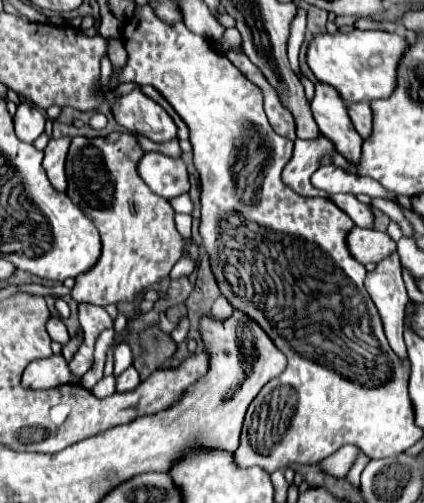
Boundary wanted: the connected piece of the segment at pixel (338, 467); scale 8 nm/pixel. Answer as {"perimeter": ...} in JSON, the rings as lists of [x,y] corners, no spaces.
{"perimeter":[[[344,444],[340,450],[336,450],[332,456],[328,456],[328,458],[322,462],[322,468],[324,468],[324,472],[328,472],[328,474],[332,474],[332,476],[342,478],[342,476],[348,474],[348,470],[350,470],[356,454],[358,454],[358,448],[356,448],[356,446]]]}

